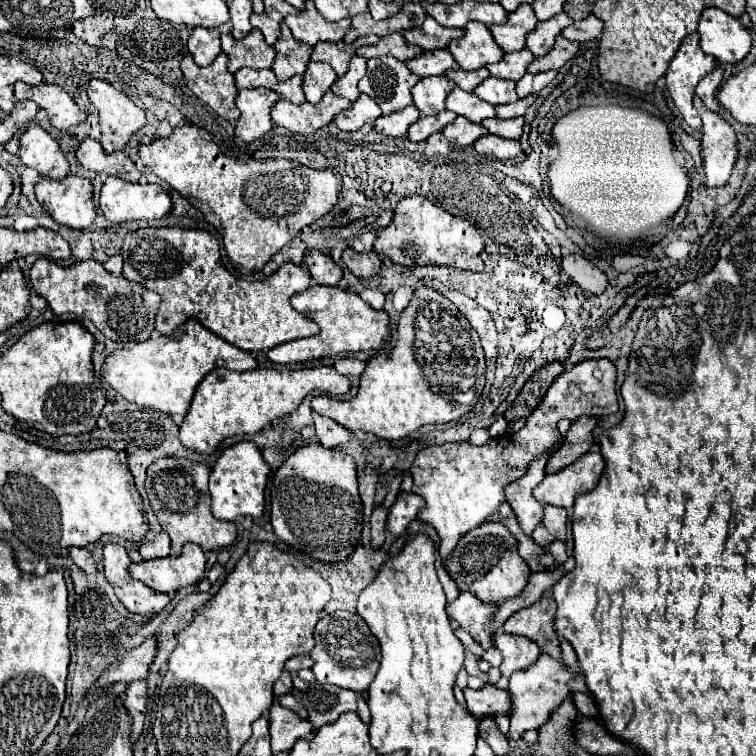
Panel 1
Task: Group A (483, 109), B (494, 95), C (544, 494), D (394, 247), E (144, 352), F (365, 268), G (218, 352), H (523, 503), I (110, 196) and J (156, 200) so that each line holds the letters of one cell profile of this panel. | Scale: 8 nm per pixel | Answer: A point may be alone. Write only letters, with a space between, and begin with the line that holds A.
A
B
C
D
E G
F
H
I J

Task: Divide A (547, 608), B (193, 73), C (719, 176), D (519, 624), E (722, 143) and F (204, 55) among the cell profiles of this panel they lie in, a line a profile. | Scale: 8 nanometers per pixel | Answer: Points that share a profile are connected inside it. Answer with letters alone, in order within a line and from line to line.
A D
B
C E
F

